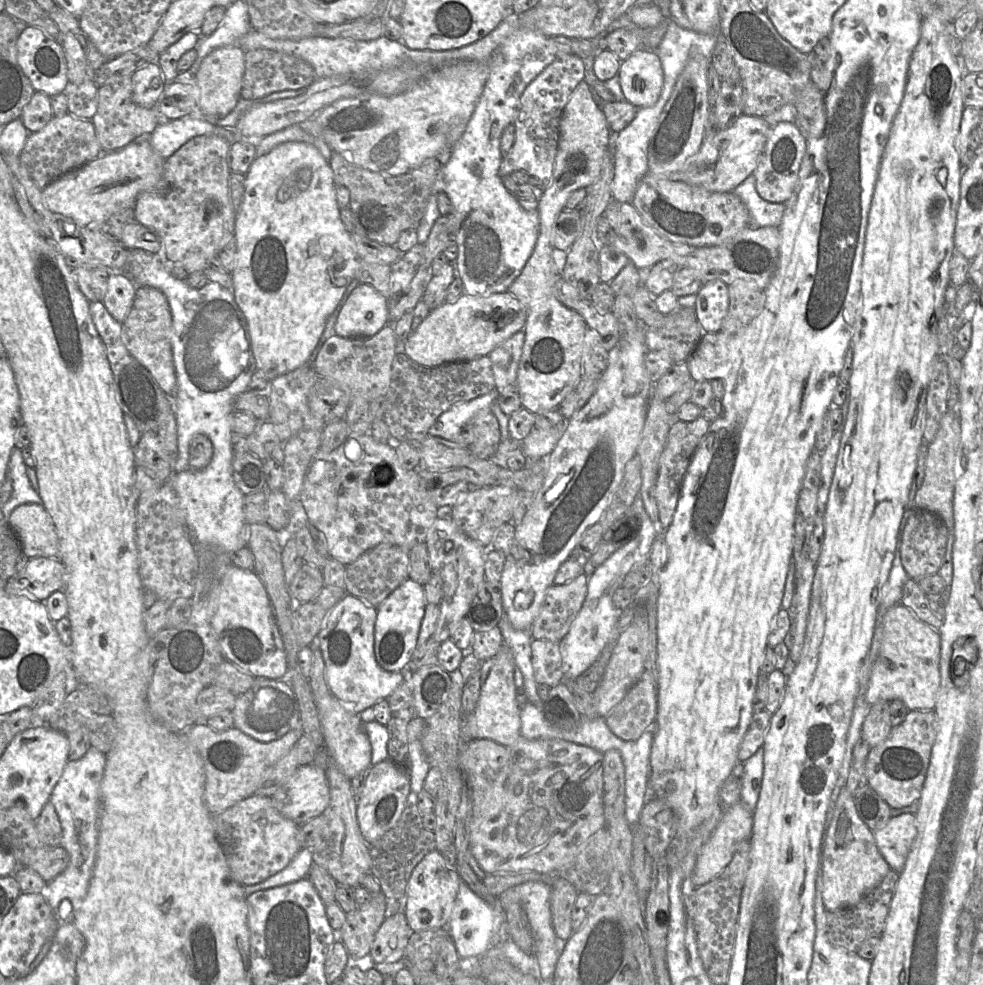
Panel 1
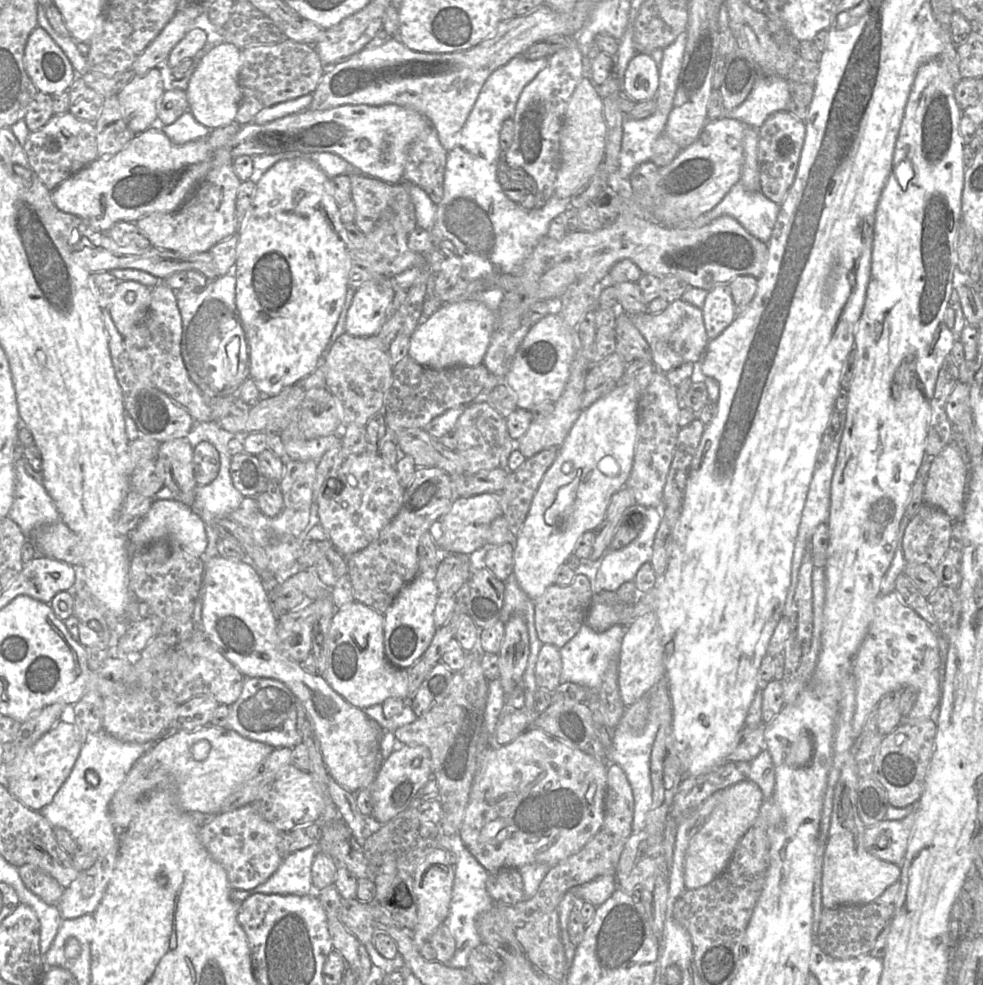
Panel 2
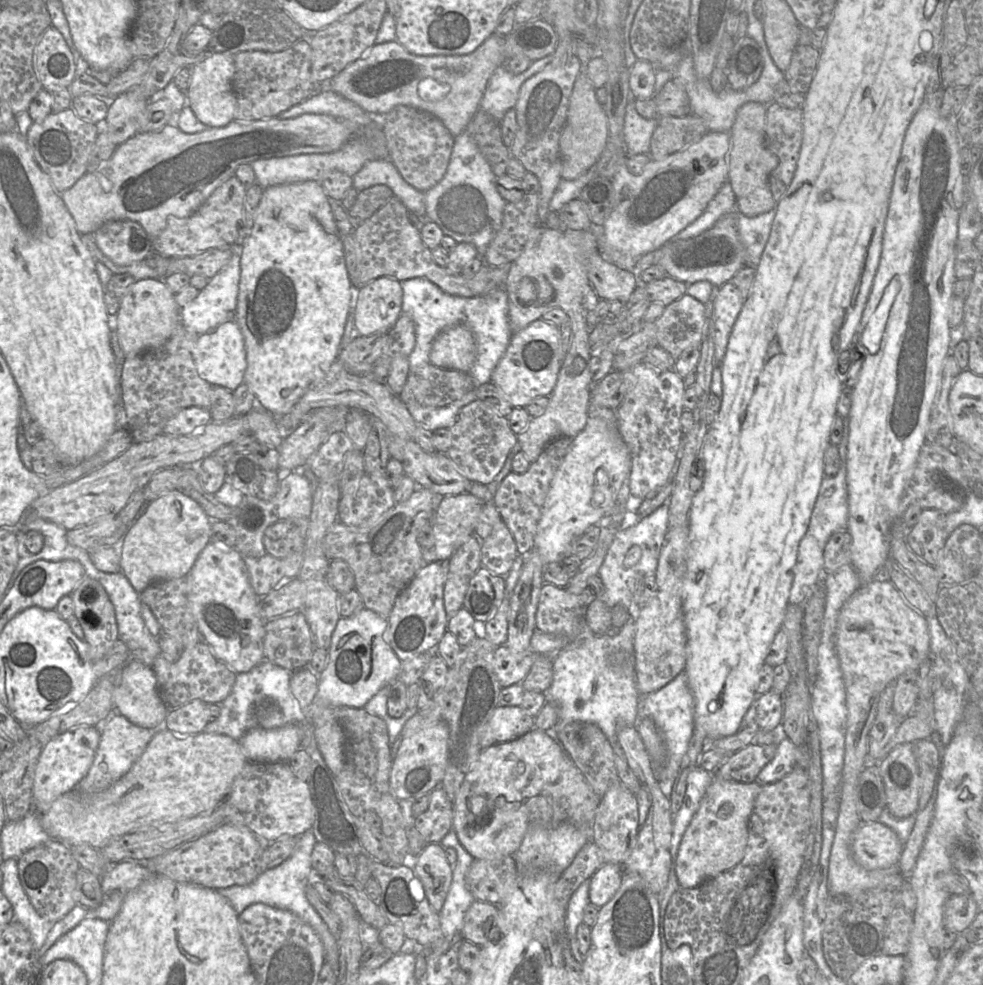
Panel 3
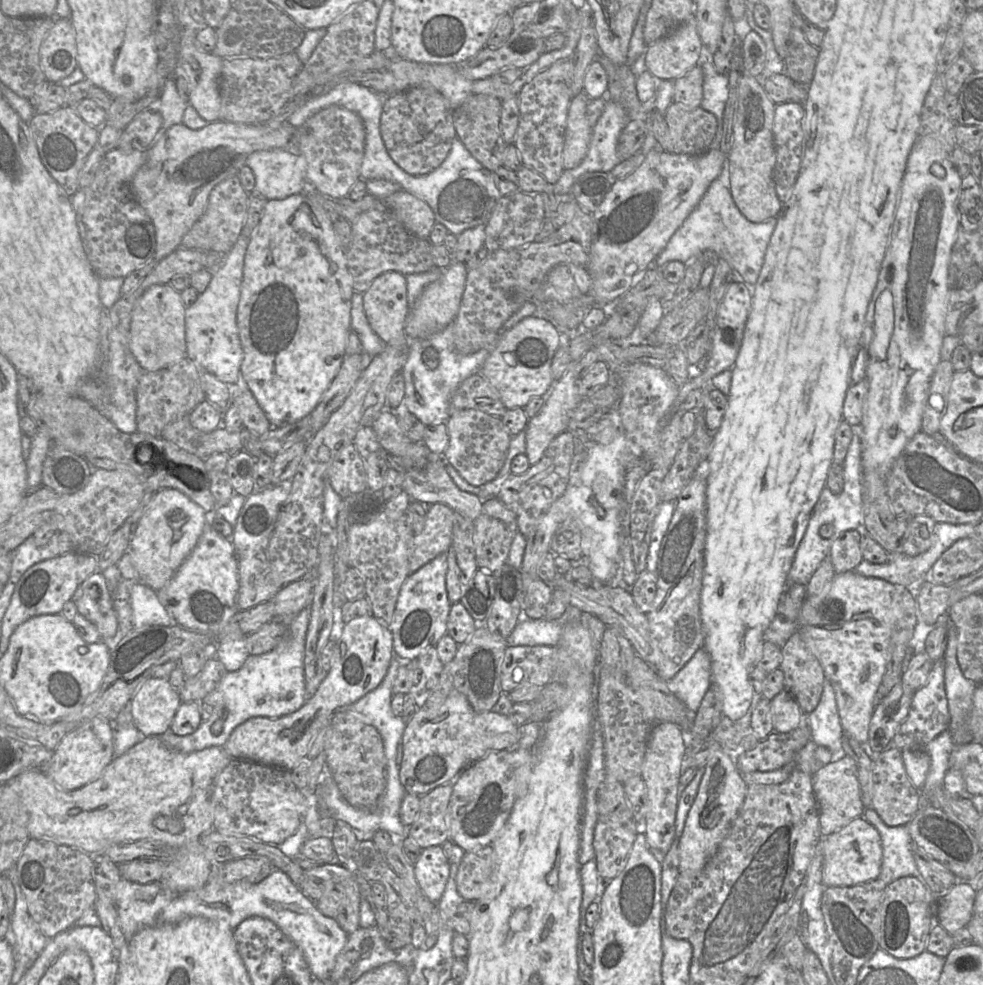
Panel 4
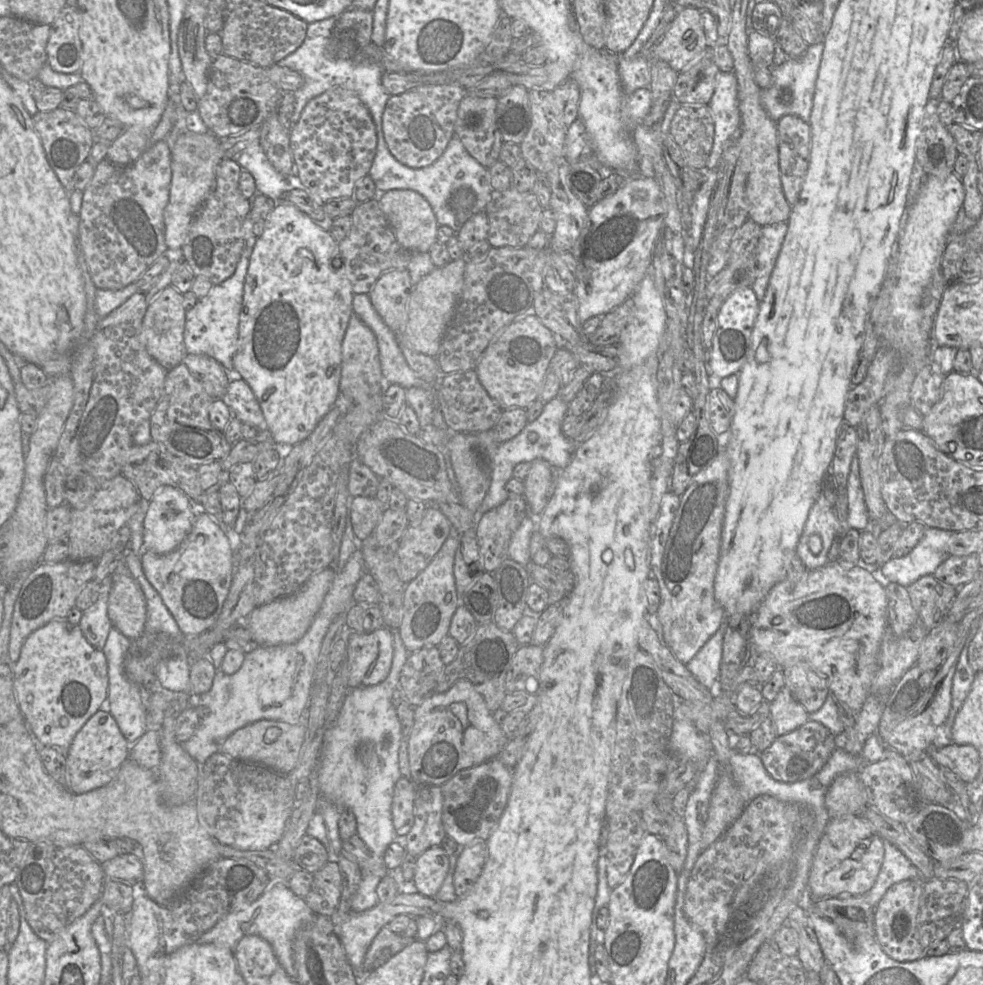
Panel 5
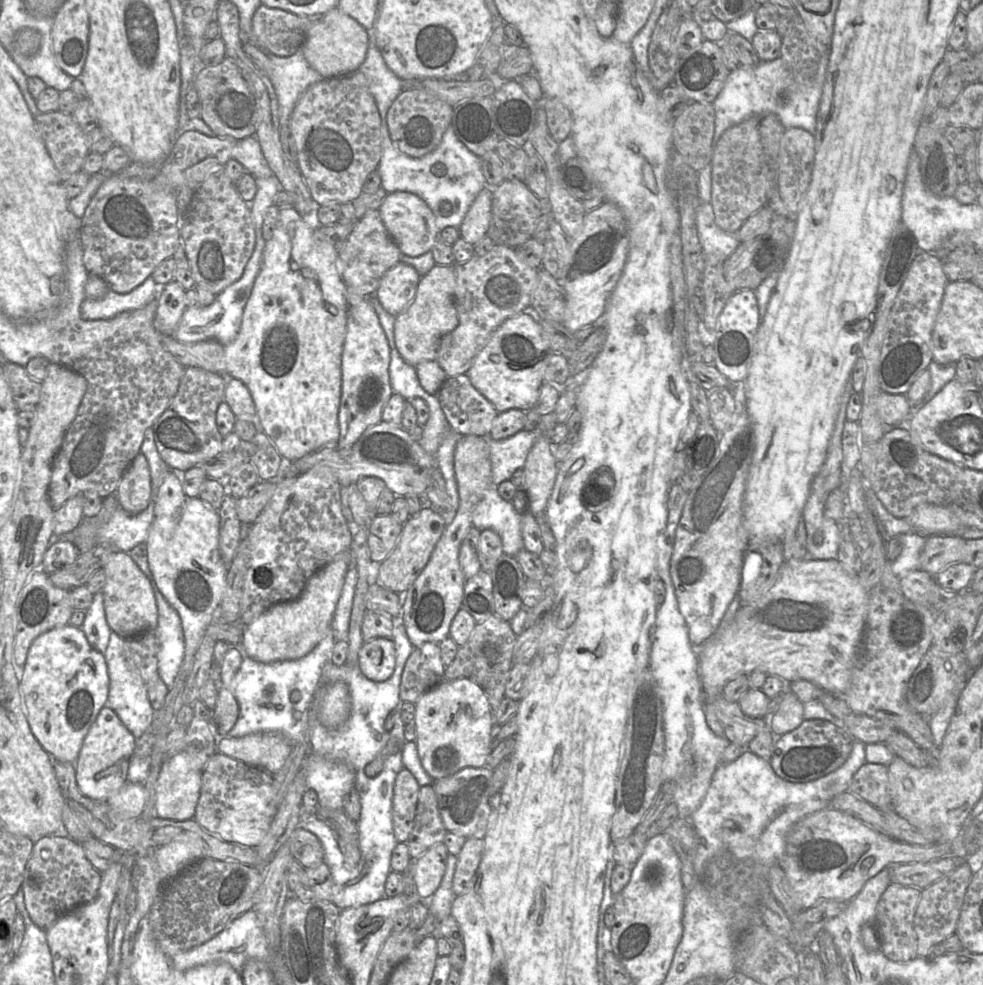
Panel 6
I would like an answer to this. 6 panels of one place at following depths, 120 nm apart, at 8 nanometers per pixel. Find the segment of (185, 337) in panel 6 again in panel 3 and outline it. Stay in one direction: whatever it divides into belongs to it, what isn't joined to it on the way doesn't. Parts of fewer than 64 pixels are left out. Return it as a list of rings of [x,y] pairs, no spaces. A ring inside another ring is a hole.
[[[235,242],[232,249],[228,264],[209,279],[194,300],[180,309],[188,350],[198,375],[211,386],[221,386],[230,391],[244,383],[247,367],[244,339],[236,319],[242,245]]]

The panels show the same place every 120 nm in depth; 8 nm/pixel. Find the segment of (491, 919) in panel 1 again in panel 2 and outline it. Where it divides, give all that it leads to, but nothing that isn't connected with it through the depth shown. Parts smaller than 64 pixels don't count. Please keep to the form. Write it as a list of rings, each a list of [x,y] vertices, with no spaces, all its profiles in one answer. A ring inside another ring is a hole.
[[[441,834],[438,845],[444,850],[454,851],[457,856],[457,862],[454,865],[454,884],[450,910],[445,920],[445,925],[455,939],[456,950],[451,960],[444,965],[451,968],[467,968],[471,951],[482,943],[476,929],[475,921],[482,912],[489,910],[495,903],[489,896],[486,888],[489,873],[466,848],[459,834]]]

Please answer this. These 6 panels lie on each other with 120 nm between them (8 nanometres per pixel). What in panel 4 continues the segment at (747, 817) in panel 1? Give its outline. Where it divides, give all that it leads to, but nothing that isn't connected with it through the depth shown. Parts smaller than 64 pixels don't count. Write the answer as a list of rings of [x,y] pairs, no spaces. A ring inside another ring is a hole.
[[[722,749],[714,751],[706,762],[705,773],[680,840],[680,872],[701,870],[715,854],[740,812],[747,790],[748,785],[734,757]]]

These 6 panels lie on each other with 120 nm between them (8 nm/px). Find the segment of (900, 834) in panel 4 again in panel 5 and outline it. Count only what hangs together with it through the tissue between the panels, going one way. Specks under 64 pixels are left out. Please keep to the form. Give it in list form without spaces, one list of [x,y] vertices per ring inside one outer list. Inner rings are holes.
[[[883,840],[884,860],[873,887],[866,892],[866,901],[877,907],[886,891],[894,884],[907,879],[922,879],[911,861],[891,842]]]

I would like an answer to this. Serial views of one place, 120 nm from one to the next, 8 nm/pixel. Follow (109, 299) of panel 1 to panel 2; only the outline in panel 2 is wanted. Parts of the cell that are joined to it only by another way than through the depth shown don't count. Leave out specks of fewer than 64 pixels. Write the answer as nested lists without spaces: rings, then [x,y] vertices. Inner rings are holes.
[[[120,281],[108,312],[123,337],[145,318],[150,302],[151,288],[135,281]]]

